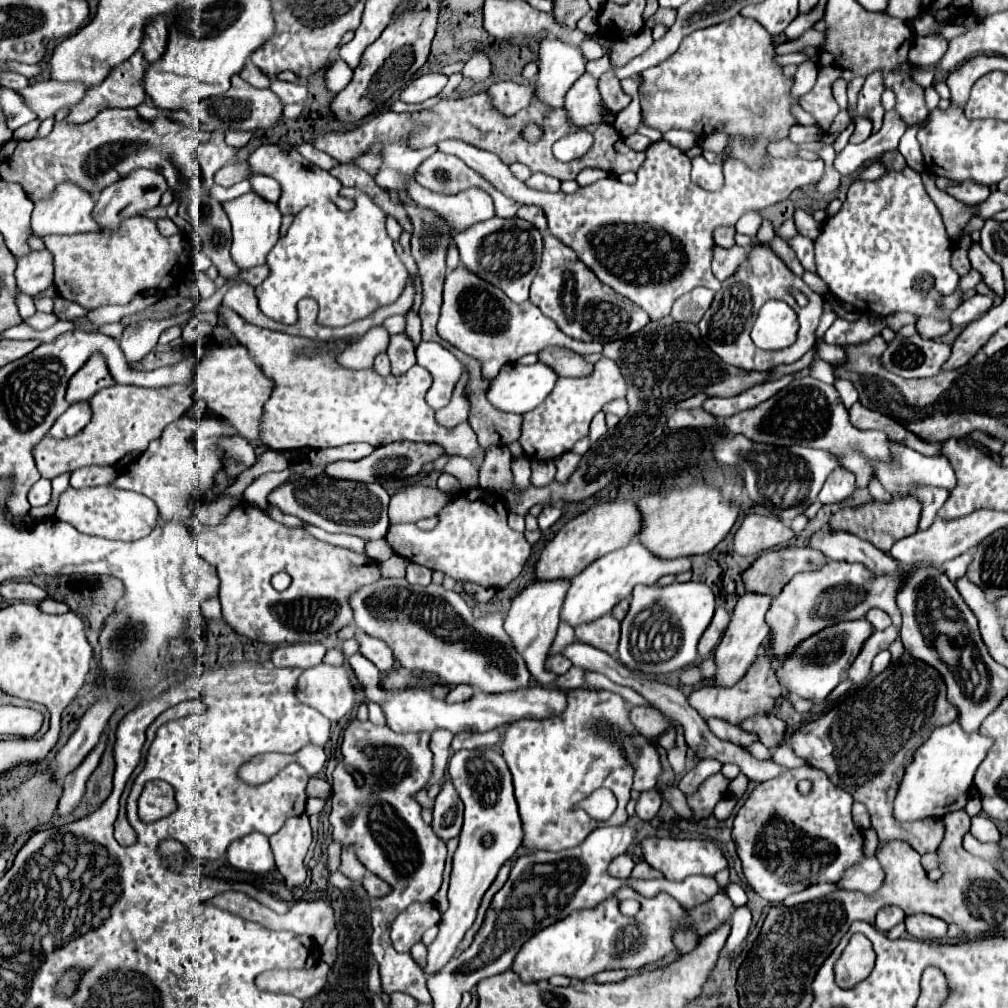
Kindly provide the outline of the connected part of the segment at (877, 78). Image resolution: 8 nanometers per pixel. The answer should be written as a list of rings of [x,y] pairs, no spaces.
[[[873,71],[871,75],[867,75],[865,85],[858,95],[857,108],[862,108],[862,116],[873,121],[873,133],[877,133],[881,129],[881,121],[883,121],[883,111],[885,109],[879,107],[883,91],[885,91],[883,73]]]

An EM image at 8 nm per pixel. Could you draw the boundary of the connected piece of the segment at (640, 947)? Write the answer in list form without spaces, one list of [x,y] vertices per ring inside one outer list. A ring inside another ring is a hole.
[[[621,887],[613,899],[605,899],[605,903],[591,907],[589,911],[575,911],[561,923],[553,923],[553,927],[533,935],[533,939],[529,939],[517,953],[511,969],[525,983],[549,979],[553,975],[587,979],[605,969],[639,969],[643,965],[661,961],[665,955],[677,949],[673,943],[675,929],[691,927],[699,937],[705,937],[717,927],[729,923],[731,911],[733,903],[725,893],[717,893],[713,899],[693,909],[685,909],[665,891],[657,893],[657,897],[643,897],[637,891],[631,891],[631,887]],[[623,899],[637,899],[641,903],[641,909],[635,917],[627,917],[619,911],[619,901]]]

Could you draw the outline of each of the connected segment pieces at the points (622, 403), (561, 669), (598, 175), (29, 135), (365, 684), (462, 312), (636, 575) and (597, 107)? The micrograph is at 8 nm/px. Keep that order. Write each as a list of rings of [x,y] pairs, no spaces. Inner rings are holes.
[[[613,399],[603,407],[605,413],[615,413],[619,417],[623,417],[627,413],[627,401],[625,399]]]
[[[555,655],[555,657],[549,657],[545,665],[547,665],[549,671],[553,671],[553,673],[557,673],[557,675],[563,675],[565,671],[569,671],[569,667],[571,667],[573,663],[569,663],[569,659],[565,659],[563,655]]]
[[[583,169],[579,175],[577,175],[577,183],[581,185],[581,187],[585,187],[585,185],[591,185],[591,183],[595,183],[595,181],[599,181],[599,179],[603,179],[603,177],[607,177],[607,173],[605,171],[601,171],[601,169]]]
[[[31,121],[19,129],[15,129],[15,139],[33,139],[37,135],[37,129],[39,129],[39,121]]]
[[[361,653],[351,655],[347,661],[357,677],[359,687],[365,691],[365,697],[369,701],[383,705],[387,715],[387,725],[397,733],[415,733],[415,731],[431,733],[437,727],[449,729],[451,733],[461,733],[461,731],[485,733],[491,729],[507,727],[519,719],[545,719],[545,717],[551,717],[551,713],[559,715],[565,709],[565,691],[557,691],[555,687],[541,687],[541,685],[527,687],[525,691],[505,691],[505,695],[485,695],[483,691],[477,691],[469,701],[455,703],[455,705],[449,705],[443,699],[435,699],[429,691],[423,691],[423,689],[385,693],[381,691],[381,687],[377,687],[380,672],[371,661]]]
[[[459,265],[453,273],[449,273],[443,291],[443,307],[441,317],[437,323],[437,333],[441,339],[449,341],[453,347],[463,351],[465,355],[473,357],[481,365],[483,379],[493,379],[505,363],[515,363],[519,357],[527,353],[539,353],[545,347],[565,347],[579,355],[587,353],[601,353],[603,345],[593,341],[577,341],[567,337],[553,319],[545,317],[537,305],[525,301],[521,305],[513,303],[501,289],[489,285],[487,281],[479,279],[471,271],[465,271]]]
[[[633,541],[627,547],[593,561],[585,571],[581,571],[577,577],[571,579],[569,591],[565,595],[565,603],[561,607],[561,621],[569,623],[573,629],[583,623],[591,623],[591,621],[611,613],[611,609],[621,599],[627,599],[631,595],[635,585],[639,585],[639,583],[641,585],[655,585],[657,579],[667,573],[677,575],[677,573],[683,573],[683,571],[690,569],[691,561],[687,557],[663,561],[663,559],[657,559],[655,555],[651,555],[639,541]]]
[[[585,73],[569,89],[565,97],[565,109],[569,119],[577,127],[587,127],[591,123],[607,123],[607,113],[603,99],[597,89],[597,79]]]

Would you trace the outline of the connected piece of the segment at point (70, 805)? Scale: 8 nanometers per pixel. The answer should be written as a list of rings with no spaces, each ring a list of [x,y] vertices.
[[[103,733],[101,735],[101,741],[99,745],[83,759],[83,763],[65,777],[63,781],[63,795],[59,799],[59,807],[57,807],[57,813],[59,815],[69,815],[77,809],[77,805],[81,803],[83,795],[85,795],[85,781],[89,779],[89,775],[93,773],[93,769],[97,767],[103,751],[105,751],[105,741],[107,741],[107,735]]]

